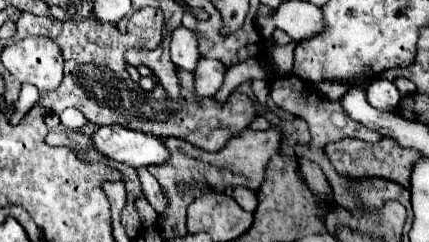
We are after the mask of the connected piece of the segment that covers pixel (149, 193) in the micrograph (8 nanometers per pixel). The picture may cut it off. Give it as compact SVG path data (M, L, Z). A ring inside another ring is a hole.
M141 167L141 169L137 169L137 171L139 171L141 183L143 183L145 199L153 205L153 209L155 209L157 213L163 213L163 211L169 207L169 203L167 203L167 197L165 197L165 193L163 193L161 185L157 183L157 179L155 179L145 167Z

